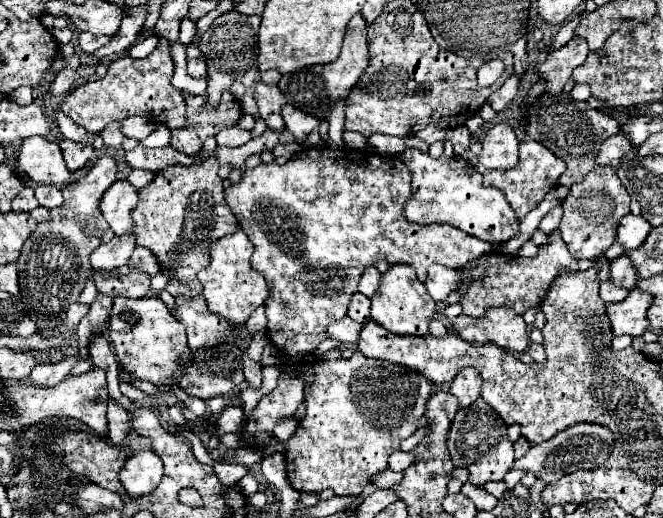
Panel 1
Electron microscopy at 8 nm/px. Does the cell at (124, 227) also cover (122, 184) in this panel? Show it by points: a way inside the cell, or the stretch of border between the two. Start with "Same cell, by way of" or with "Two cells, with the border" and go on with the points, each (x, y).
Same cell, by way of (122, 205)

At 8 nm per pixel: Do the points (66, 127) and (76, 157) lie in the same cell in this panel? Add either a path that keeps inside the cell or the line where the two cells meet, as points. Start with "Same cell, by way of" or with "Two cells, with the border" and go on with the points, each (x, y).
Two cells, with the border (57, 133), (63, 134), (67, 139), (70, 139), (72, 142), (75, 143), (86, 143), (87, 145), (92, 144)

